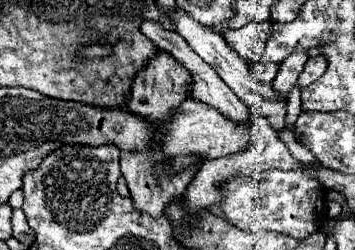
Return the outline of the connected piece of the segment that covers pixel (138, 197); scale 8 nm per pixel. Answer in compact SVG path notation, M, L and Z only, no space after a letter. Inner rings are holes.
M121 152L121 172L127 180L129 192L131 192L131 200L133 200L133 208L139 210L139 214L147 214L151 218L161 218L165 216L165 208L175 202L177 198L183 196L187 184L193 180L195 176L195 168L189 168L187 172L175 174L175 176L157 176L155 174L155 164L163 162L165 156L161 156L159 152L141 152L141 154L129 154L129 152Z

